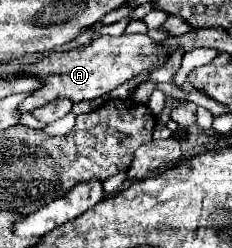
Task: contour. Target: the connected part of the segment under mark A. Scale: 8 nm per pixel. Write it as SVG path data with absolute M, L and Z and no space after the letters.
M122 34L122 36L102 36L94 40L90 46L74 48L68 52L52 52L40 60L26 64L20 76L36 78L42 86L34 90L18 108L18 112L32 112L56 98L68 98L74 104L80 100L94 100L110 90L118 88L126 80L138 76L146 68L164 66L168 56L156 48L156 42L146 34Z

